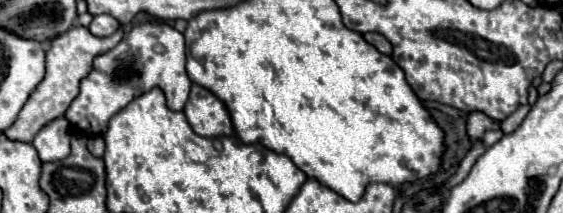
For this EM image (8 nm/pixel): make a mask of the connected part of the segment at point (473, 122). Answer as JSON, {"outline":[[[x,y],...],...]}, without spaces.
{"outline":[[[470,112],[466,120],[466,132],[470,140],[478,140],[484,136],[486,130],[498,130],[500,122],[488,118],[484,112]]]}

